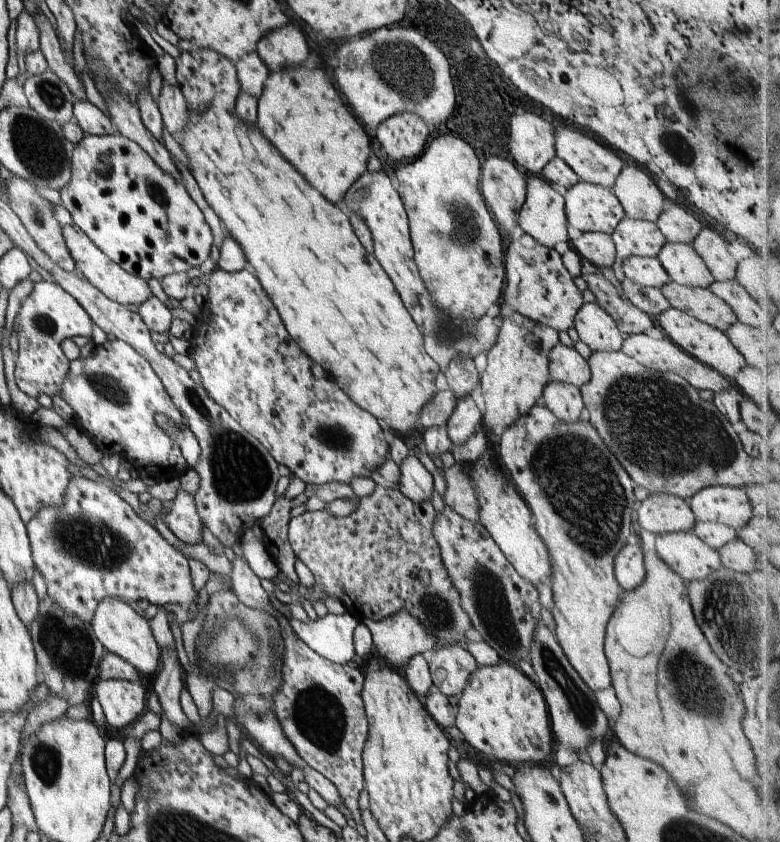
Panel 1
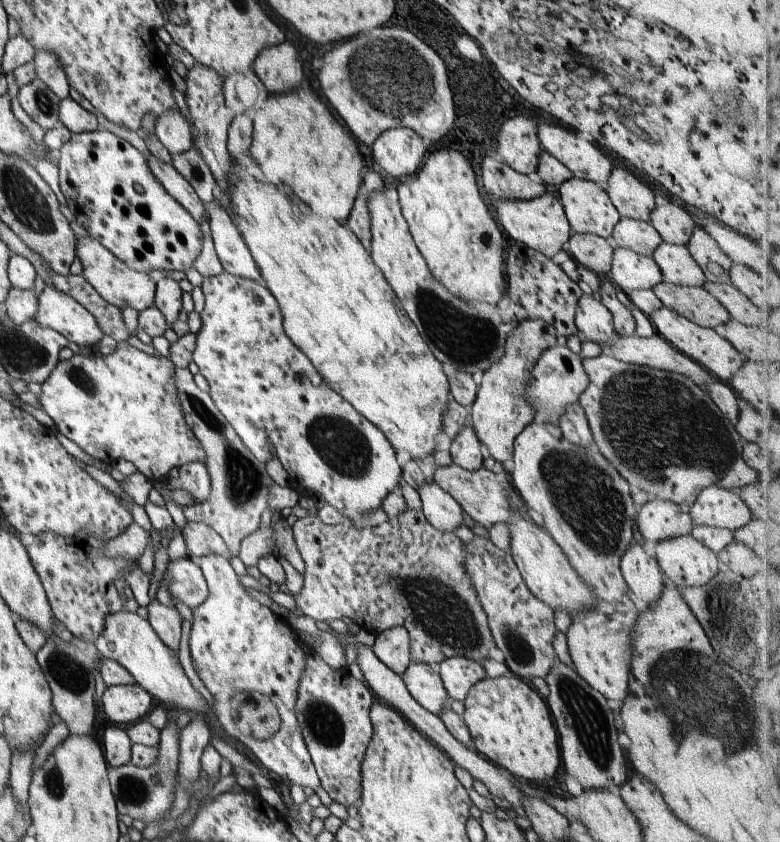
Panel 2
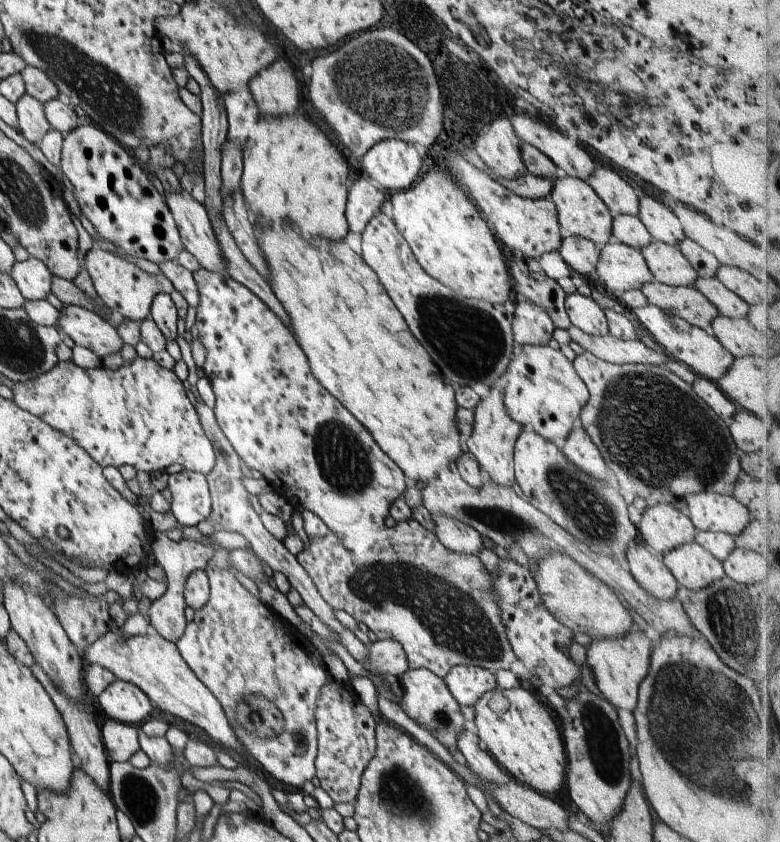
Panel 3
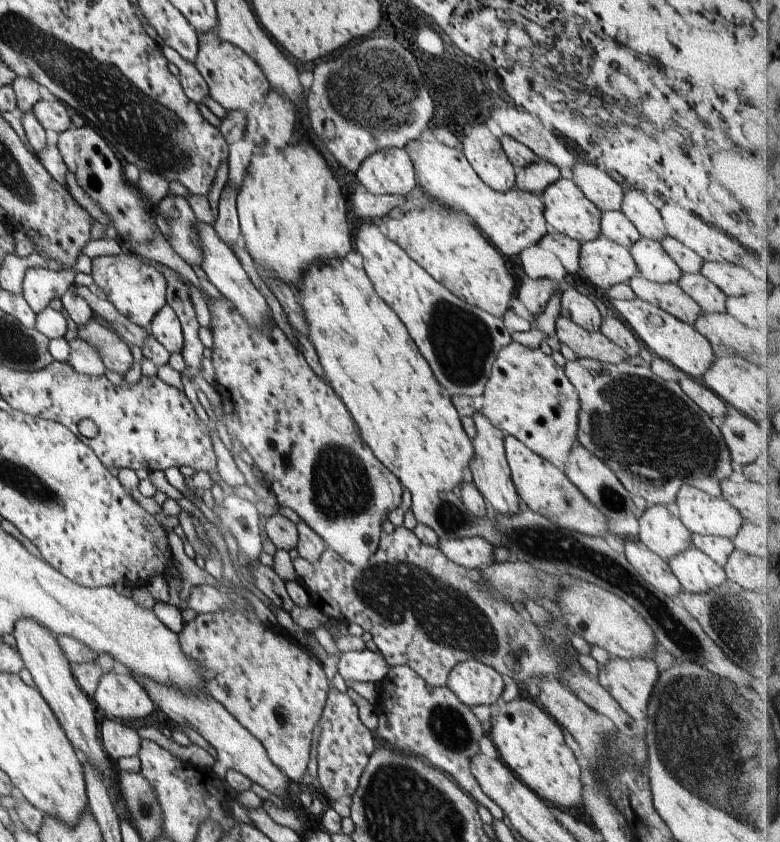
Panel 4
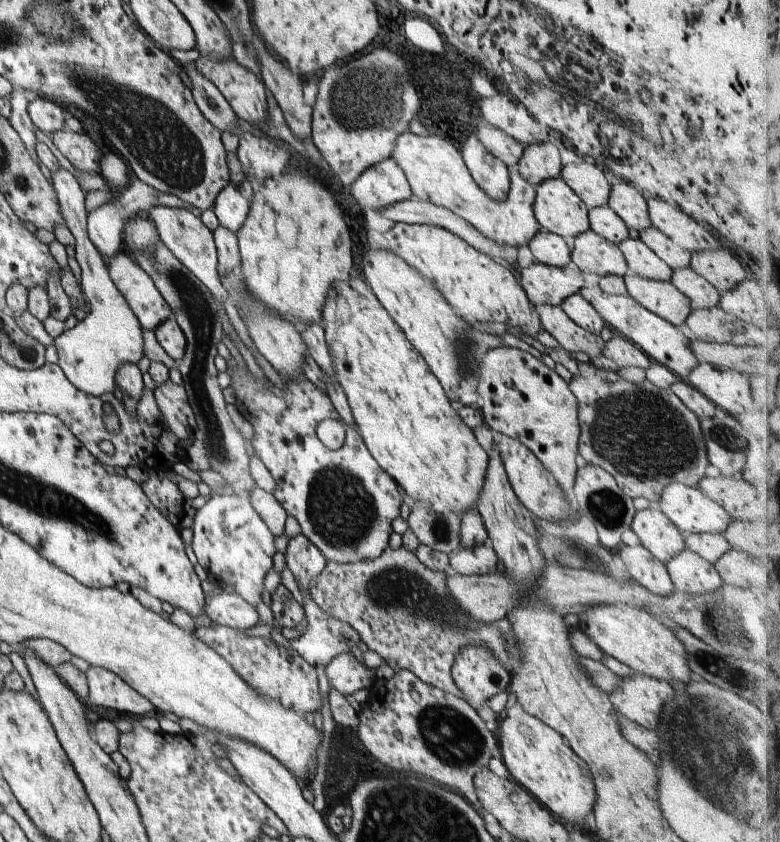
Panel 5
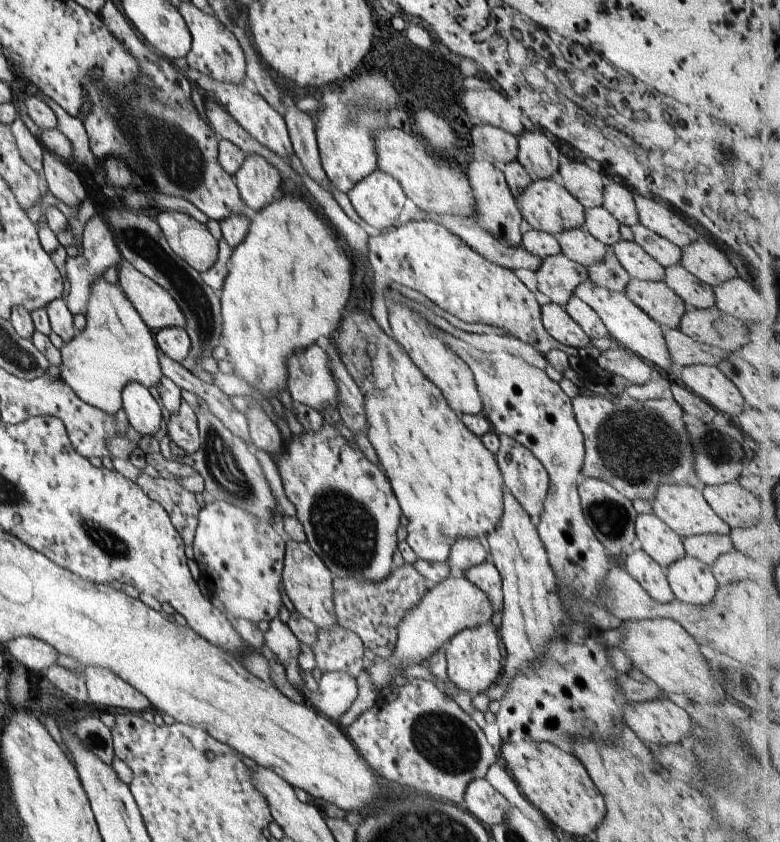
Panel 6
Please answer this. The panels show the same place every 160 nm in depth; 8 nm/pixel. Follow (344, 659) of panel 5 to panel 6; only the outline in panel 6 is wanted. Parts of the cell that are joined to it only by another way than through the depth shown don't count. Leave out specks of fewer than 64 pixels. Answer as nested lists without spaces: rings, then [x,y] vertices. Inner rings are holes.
[[[328,671],[323,673],[317,692],[312,692],[312,701],[306,698],[315,710],[320,710],[333,722],[352,706],[356,700],[358,687],[356,679],[346,671]]]

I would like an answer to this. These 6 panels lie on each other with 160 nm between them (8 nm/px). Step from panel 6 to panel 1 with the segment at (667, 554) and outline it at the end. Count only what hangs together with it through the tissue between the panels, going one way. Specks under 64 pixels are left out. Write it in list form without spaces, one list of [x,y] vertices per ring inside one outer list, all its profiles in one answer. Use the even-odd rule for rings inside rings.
[[[652,494],[642,500],[638,510],[640,527],[655,535],[693,531],[694,512],[687,500],[672,494]]]

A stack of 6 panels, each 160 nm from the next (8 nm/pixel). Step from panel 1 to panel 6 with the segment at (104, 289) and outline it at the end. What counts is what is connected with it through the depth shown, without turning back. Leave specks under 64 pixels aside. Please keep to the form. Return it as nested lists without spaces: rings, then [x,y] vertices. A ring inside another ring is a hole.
[[[122,260],[117,268],[118,284],[150,330],[185,328],[184,313],[162,285],[156,284],[126,260]]]

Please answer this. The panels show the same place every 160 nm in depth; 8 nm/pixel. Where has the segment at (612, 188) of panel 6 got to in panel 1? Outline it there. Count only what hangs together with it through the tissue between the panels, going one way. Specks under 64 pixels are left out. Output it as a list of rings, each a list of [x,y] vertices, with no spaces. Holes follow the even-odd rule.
[[[667,201],[664,211],[657,221],[667,243],[691,244],[703,226],[691,212],[686,212],[682,206]]]

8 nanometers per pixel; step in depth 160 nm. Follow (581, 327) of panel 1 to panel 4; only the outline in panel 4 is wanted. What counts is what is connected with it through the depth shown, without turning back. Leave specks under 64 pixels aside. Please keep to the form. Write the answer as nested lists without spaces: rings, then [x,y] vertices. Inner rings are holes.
[[[574,285],[563,289],[561,314],[589,331],[601,330],[601,316],[594,301],[588,295],[576,291]]]

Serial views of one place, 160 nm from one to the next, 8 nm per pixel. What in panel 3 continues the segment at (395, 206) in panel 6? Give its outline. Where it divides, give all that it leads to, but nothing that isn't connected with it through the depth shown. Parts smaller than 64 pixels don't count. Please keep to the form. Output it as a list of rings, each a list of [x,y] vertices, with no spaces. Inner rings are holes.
[[[402,139],[378,141],[360,159],[366,176],[383,190],[406,190],[424,164],[414,145]]]

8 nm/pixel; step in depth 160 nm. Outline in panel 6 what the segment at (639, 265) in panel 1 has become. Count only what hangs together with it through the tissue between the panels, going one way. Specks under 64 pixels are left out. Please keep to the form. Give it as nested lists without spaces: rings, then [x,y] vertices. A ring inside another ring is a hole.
[[[586,228],[562,231],[554,236],[561,246],[561,252],[586,268],[600,264],[611,247],[594,238]]]

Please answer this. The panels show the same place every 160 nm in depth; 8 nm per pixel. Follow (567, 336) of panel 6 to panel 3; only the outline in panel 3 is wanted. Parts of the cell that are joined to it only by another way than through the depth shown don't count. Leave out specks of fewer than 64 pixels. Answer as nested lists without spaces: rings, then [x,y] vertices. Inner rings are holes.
[[[571,324],[567,329],[572,340],[578,342],[584,350],[591,352],[600,360],[623,365],[626,363],[639,365],[664,366],[670,356],[660,346],[649,347],[638,337],[631,341],[616,338],[614,335],[592,335],[582,332]]]

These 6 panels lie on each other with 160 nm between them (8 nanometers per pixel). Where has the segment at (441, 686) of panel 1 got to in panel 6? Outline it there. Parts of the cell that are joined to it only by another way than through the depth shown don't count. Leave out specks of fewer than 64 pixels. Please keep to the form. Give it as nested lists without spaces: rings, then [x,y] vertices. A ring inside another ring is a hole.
[[[492,622],[461,630],[446,644],[447,675],[458,689],[467,691],[472,696],[485,693],[496,685],[503,672],[502,654],[500,654],[499,631]]]

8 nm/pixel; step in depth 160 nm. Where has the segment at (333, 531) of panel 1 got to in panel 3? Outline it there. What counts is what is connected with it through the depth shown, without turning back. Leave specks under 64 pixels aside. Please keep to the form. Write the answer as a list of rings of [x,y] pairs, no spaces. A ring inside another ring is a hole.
[[[414,518],[397,522],[394,527],[384,528],[376,538],[374,550],[370,550],[370,554],[366,554],[362,562],[354,552],[344,548],[346,546],[338,535],[312,537],[310,544],[297,554],[297,559],[312,577],[322,598],[334,610],[345,610],[357,622],[366,624],[378,639],[398,641],[406,651],[410,669],[425,668],[444,678],[453,666],[474,665],[496,674],[504,666],[504,652],[508,650],[508,654],[514,656],[510,643],[504,638],[505,626],[499,614],[497,594],[493,591],[490,572],[478,555],[454,552],[446,548],[431,530],[424,528]]]

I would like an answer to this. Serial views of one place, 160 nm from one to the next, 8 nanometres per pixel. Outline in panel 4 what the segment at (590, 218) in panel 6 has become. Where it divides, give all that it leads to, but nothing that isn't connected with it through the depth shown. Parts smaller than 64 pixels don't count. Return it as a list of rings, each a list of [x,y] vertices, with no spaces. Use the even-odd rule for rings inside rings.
[[[621,210],[602,212],[601,234],[627,249],[642,238],[640,231]]]

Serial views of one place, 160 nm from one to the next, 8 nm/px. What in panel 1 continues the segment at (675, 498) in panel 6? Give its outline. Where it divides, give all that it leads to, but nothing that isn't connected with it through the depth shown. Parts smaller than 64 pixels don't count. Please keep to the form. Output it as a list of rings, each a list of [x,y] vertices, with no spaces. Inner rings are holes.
[[[707,487],[694,494],[688,504],[696,521],[718,522],[736,530],[754,516],[746,492],[739,487]]]

